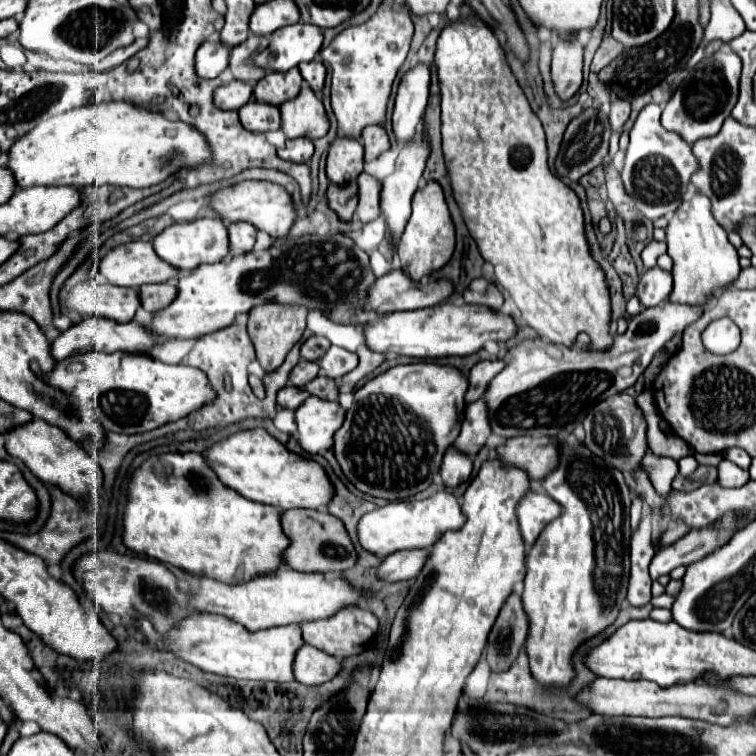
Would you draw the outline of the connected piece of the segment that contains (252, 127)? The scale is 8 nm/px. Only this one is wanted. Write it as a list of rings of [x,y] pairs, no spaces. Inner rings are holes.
[[[249,101],[239,109],[241,123],[249,131],[275,131],[281,127],[281,113],[279,107],[273,105],[261,105],[259,101]]]

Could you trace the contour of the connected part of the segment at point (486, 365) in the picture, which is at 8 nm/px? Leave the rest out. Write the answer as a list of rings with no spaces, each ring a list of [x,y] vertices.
[[[481,361],[469,371],[469,391],[465,395],[467,403],[477,401],[485,393],[485,385],[489,385],[491,377],[495,377],[505,367],[505,361]]]

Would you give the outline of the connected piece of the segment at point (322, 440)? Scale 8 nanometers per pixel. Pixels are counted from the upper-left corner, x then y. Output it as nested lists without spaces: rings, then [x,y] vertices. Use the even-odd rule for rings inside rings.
[[[311,395],[295,411],[301,447],[311,455],[331,449],[333,435],[343,425],[345,413],[347,411],[337,401],[325,401]]]

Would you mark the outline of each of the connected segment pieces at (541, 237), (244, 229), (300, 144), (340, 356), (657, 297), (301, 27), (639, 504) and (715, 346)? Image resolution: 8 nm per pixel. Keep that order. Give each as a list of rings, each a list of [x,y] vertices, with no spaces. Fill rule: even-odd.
[[[463,5],[463,9],[463,15],[443,29],[437,41],[435,63],[441,79],[443,153],[465,225],[477,241],[483,259],[493,265],[495,283],[515,301],[529,327],[551,343],[571,347],[579,333],[587,333],[591,349],[609,349],[607,345],[613,343],[609,329],[609,287],[605,271],[591,257],[579,197],[551,173],[541,121],[531,111],[525,93],[513,77],[499,39],[485,23],[479,21],[479,25],[471,25],[467,15],[473,11],[467,5]]]
[[[235,221],[235,223],[229,223],[229,241],[231,241],[231,255],[237,255],[237,253],[247,253],[253,249],[255,245],[255,233],[257,229],[245,221]]]
[[[287,139],[285,145],[281,149],[277,149],[281,159],[293,161],[293,163],[309,163],[309,159],[313,157],[313,141],[309,139]]]
[[[331,347],[325,357],[321,359],[321,369],[327,377],[331,379],[339,379],[343,375],[347,375],[349,371],[353,371],[357,367],[357,355],[343,349],[343,347]]]
[[[653,267],[639,279],[637,297],[643,307],[655,307],[669,297],[671,285],[673,285],[671,273],[663,271],[661,267]]]
[[[299,21],[295,25],[277,29],[271,35],[271,45],[255,57],[255,63],[257,63],[257,67],[263,67],[265,71],[289,71],[291,67],[295,67],[303,61],[309,63],[319,53],[321,45],[323,45],[323,29],[317,25],[305,25],[303,21]]]
[[[635,495],[635,497],[633,497],[633,503],[631,503],[631,529],[637,529],[639,521],[641,521],[641,511],[643,511],[643,505],[645,505],[643,497]]]
[[[729,317],[711,321],[709,327],[705,327],[701,337],[703,337],[705,349],[715,355],[725,355],[725,353],[735,351],[739,345],[739,339],[741,339],[737,325]]]

